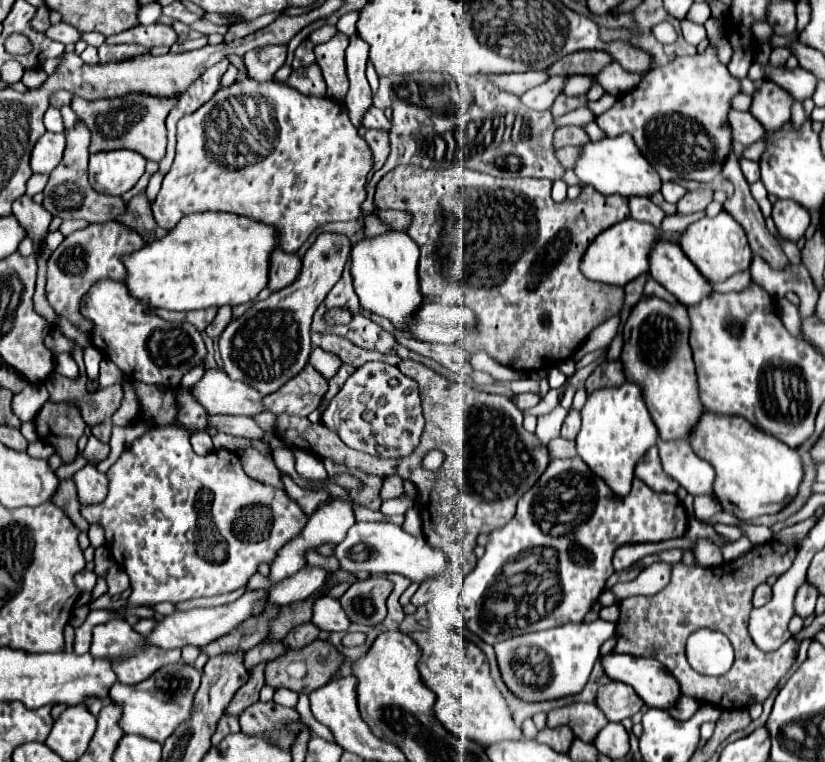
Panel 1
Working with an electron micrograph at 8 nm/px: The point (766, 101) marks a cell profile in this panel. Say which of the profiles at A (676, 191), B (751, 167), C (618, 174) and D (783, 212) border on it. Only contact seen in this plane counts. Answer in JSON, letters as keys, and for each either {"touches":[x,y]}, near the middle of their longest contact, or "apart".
{"A":"apart","B":"apart","C":"apart","D":"apart"}

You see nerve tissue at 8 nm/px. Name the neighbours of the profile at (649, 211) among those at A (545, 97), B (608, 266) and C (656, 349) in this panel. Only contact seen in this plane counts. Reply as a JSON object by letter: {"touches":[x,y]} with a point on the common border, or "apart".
{"A":"apart","B":{"touches":[646,222]},"C":"apart"}

